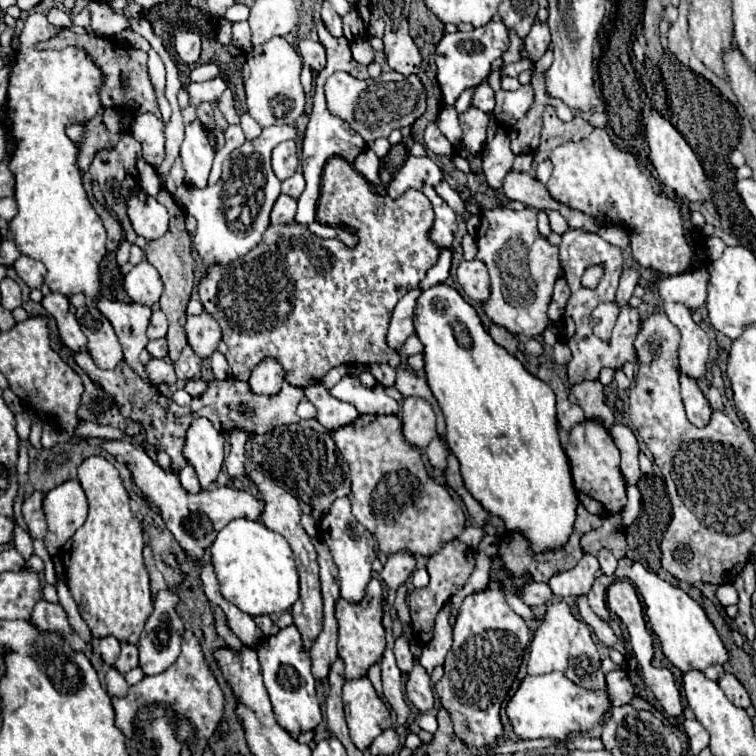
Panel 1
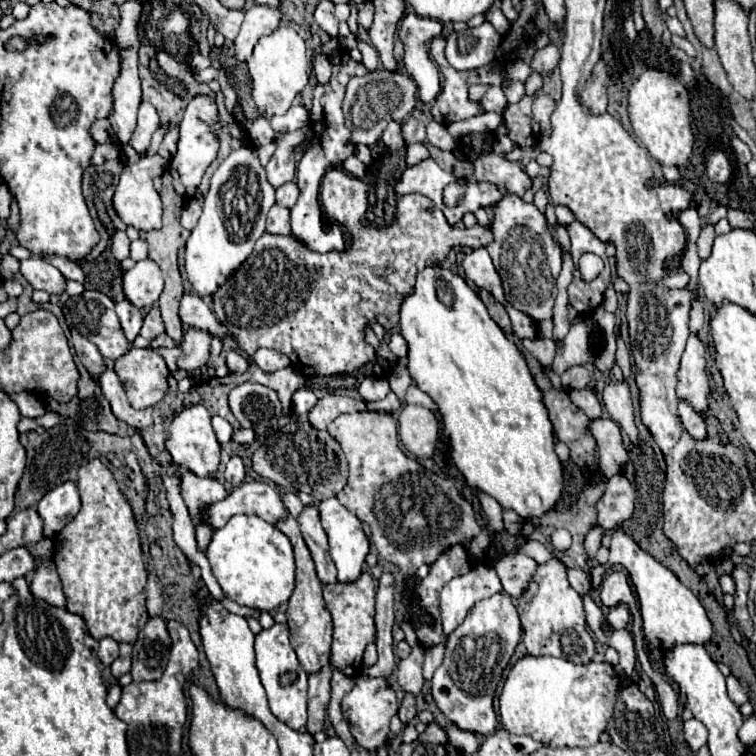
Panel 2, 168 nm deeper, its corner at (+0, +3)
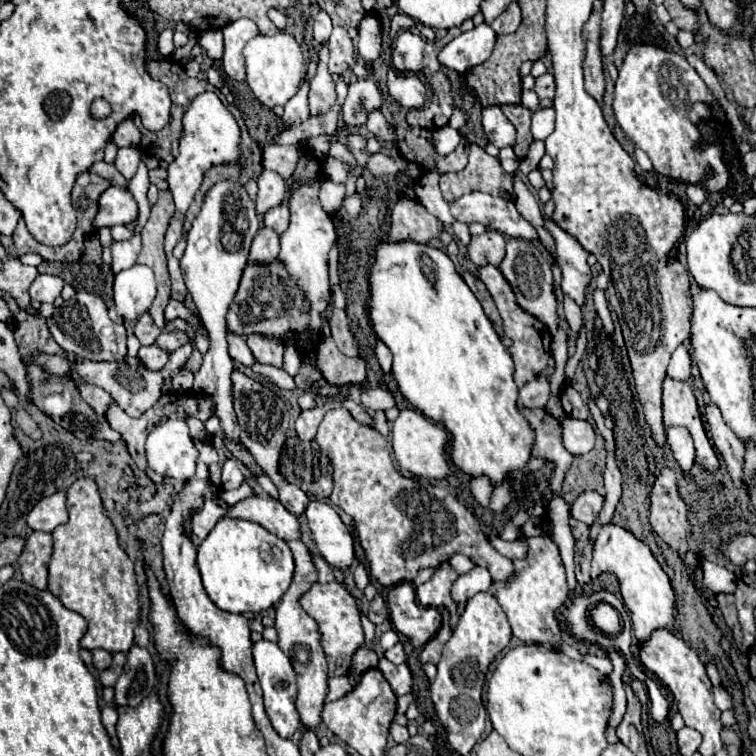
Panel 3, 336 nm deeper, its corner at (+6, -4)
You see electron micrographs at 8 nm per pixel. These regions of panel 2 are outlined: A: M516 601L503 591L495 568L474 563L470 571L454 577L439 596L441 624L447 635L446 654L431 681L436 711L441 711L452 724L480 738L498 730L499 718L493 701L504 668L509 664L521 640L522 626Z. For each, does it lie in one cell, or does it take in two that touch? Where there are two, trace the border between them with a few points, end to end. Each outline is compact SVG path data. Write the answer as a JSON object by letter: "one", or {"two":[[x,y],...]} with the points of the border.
{"A":{"two":[[502,591],[495,592],[486,598],[478,600],[449,635]]}}

